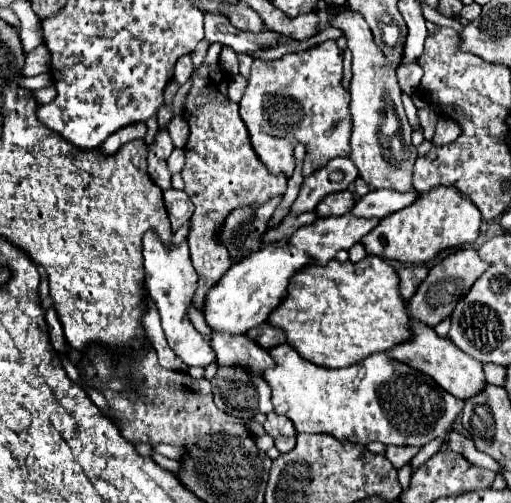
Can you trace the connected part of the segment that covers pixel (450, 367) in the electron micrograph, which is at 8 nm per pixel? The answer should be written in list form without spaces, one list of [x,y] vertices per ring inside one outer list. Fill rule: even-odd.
[[[418,320],[412,322],[412,340],[394,346],[392,350],[388,350],[388,356],[398,362],[406,362],[408,366],[428,374],[430,378],[434,378],[434,382],[442,390],[458,396],[460,400],[468,400],[472,394],[480,394],[482,388],[486,386],[484,370],[478,360],[474,360],[468,354],[464,354],[462,350],[458,350],[448,338],[436,336],[436,332],[430,326],[426,326]]]

